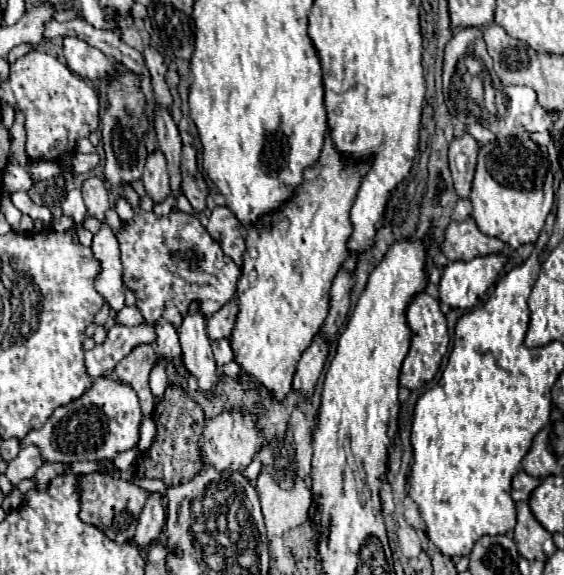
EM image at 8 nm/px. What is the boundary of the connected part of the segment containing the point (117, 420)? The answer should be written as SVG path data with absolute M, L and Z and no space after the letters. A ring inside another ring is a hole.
M102 376L80 398L72 400L66 406L56 408L54 414L48 418L48 422L38 432L28 434L20 444L22 446L30 446L30 444L38 446L38 450L40 450L40 454L46 462L82 462L82 460L102 462L102 460L114 460L116 454L120 454L124 450L130 450L130 448L136 448L140 422L142 422L142 410L140 410L138 396L132 390L132 386L124 384L120 380L112 380L108 376Z

